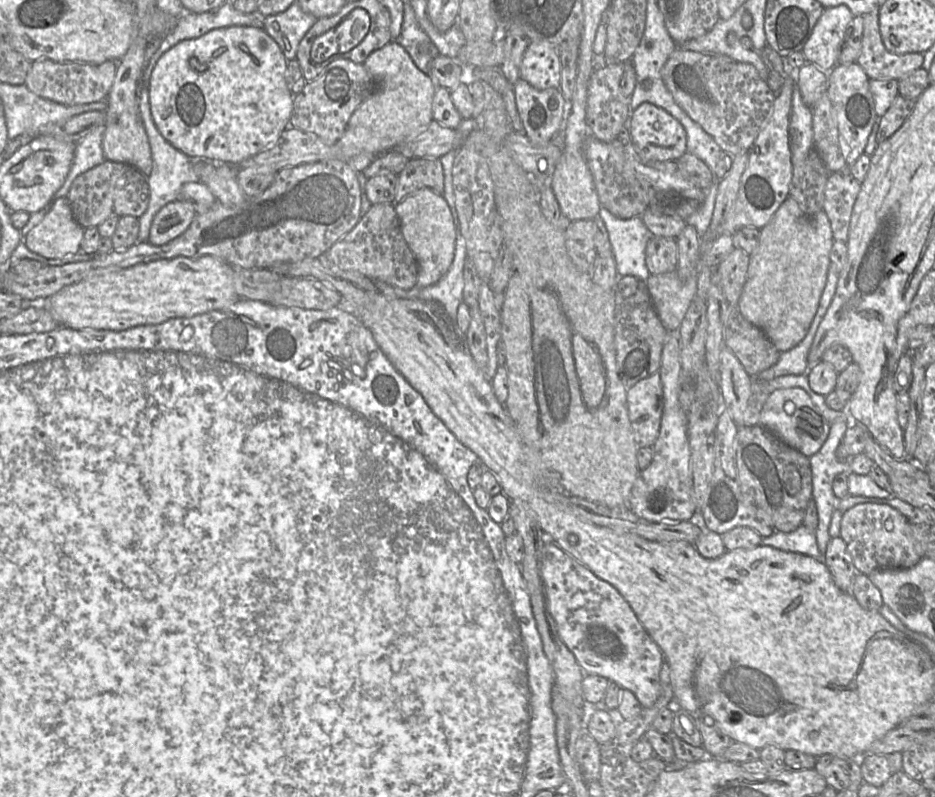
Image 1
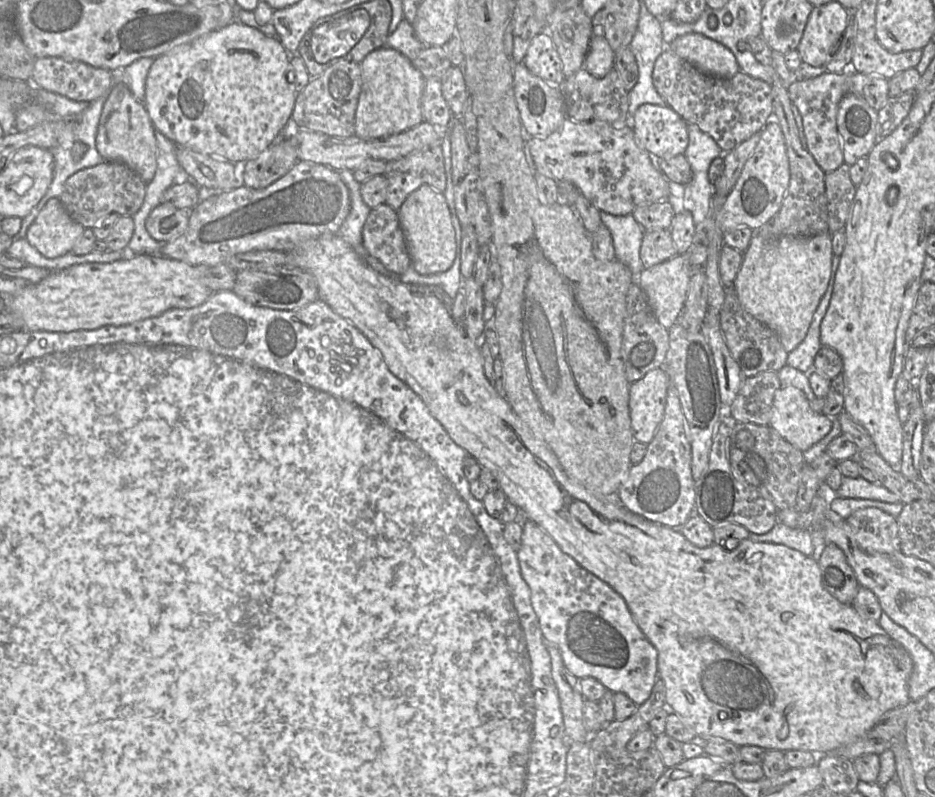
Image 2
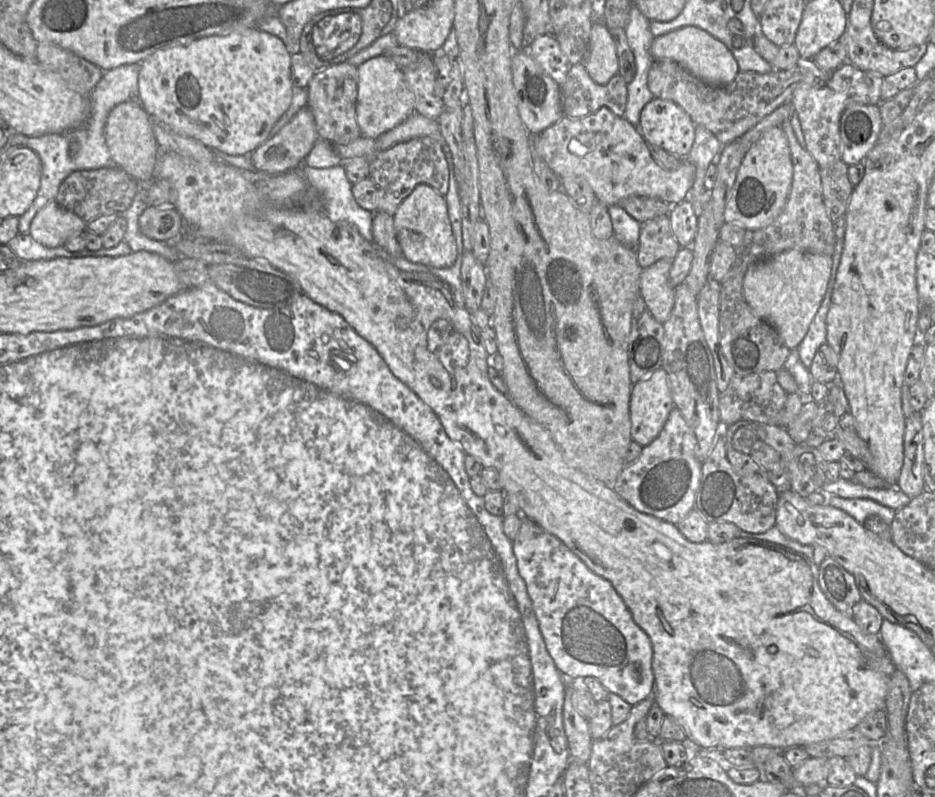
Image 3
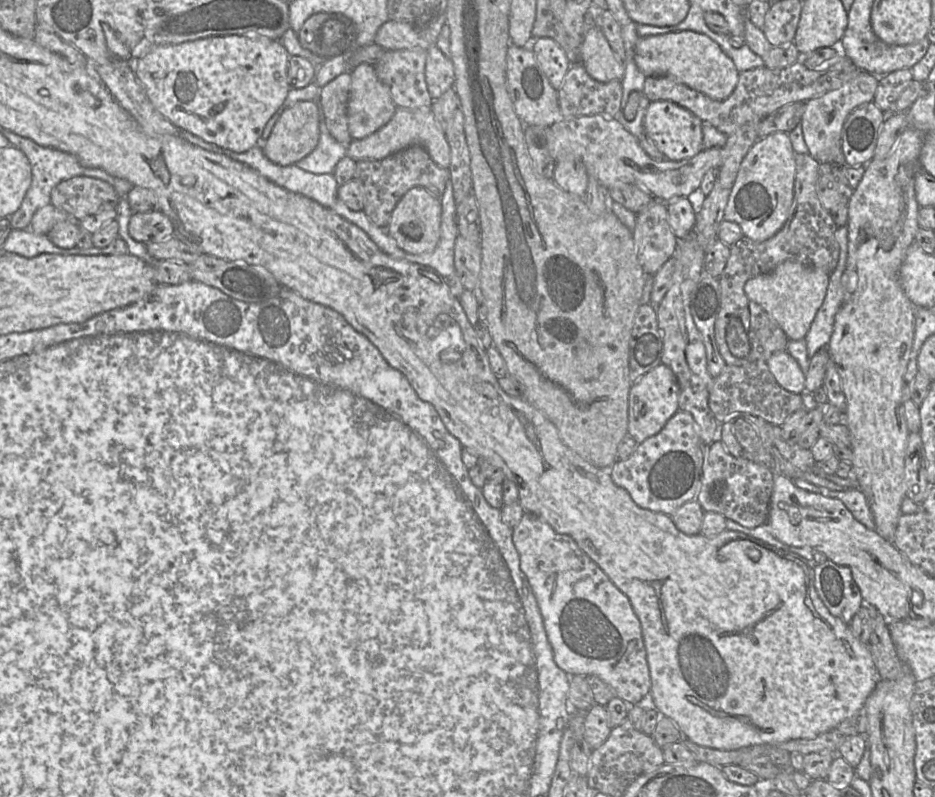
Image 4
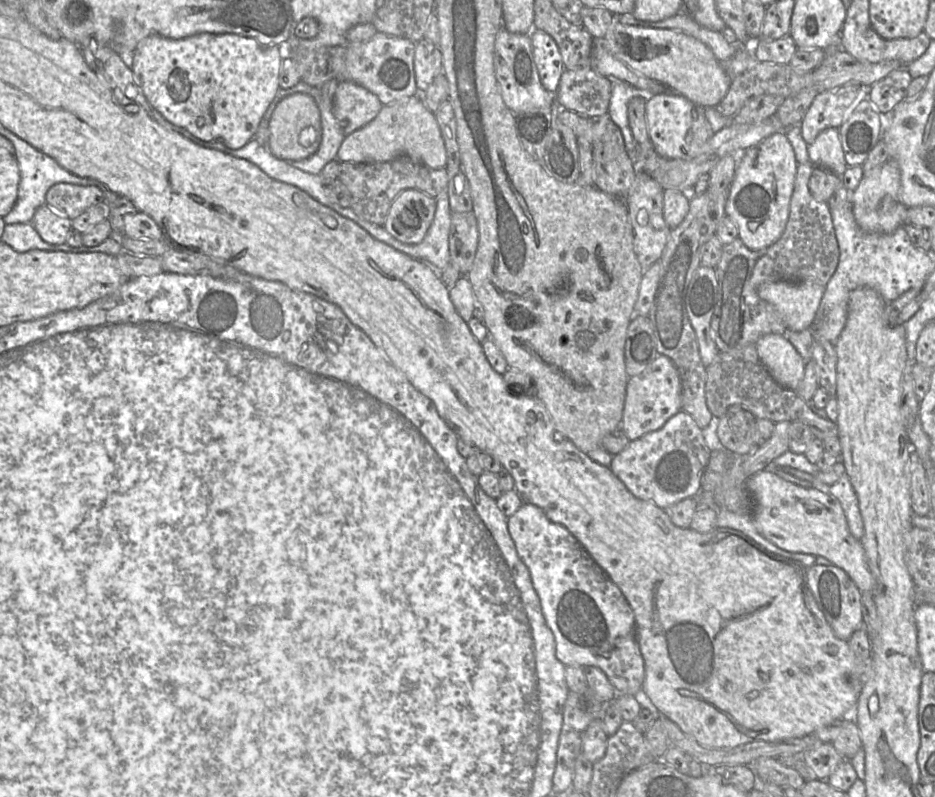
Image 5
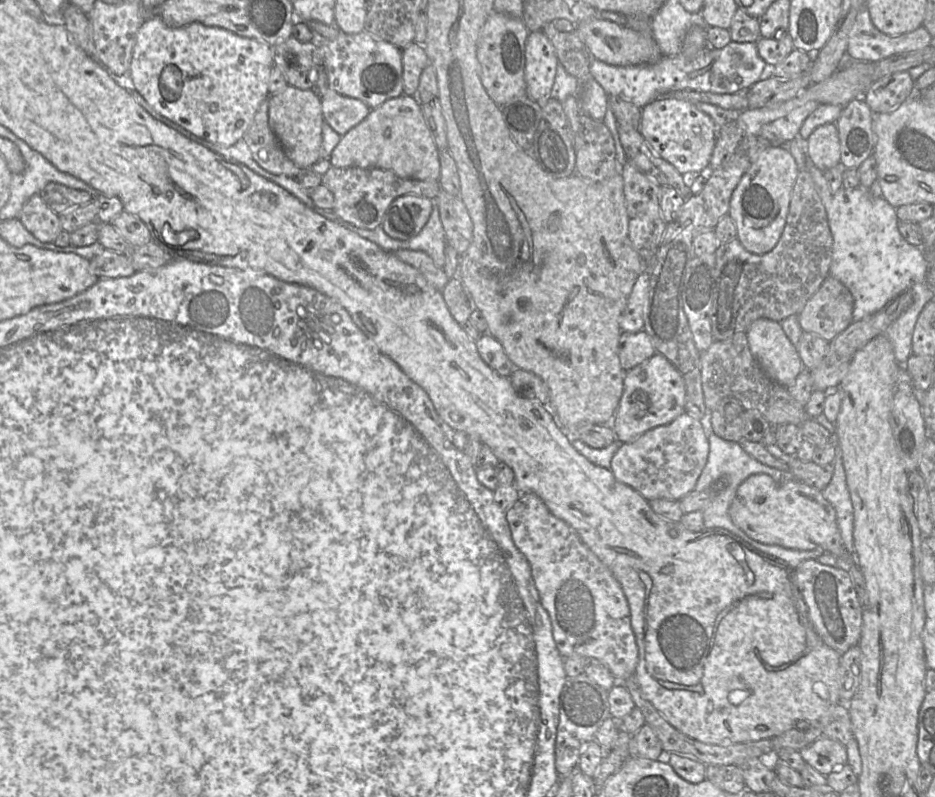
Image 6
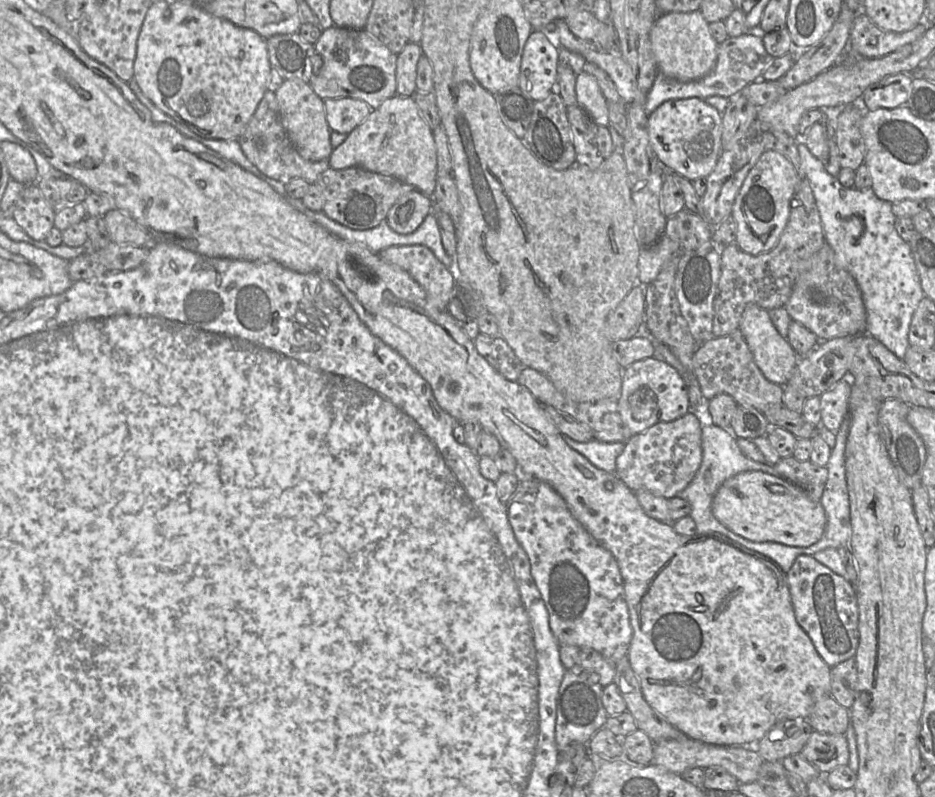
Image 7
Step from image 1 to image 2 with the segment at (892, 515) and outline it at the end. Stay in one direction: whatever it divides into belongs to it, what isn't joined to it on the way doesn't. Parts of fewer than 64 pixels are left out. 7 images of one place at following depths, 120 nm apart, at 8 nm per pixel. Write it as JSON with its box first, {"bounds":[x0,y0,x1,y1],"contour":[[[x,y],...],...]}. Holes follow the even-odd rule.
{"bounds":[846,507,901,554],"contour":[[[867,507],[855,511],[846,522],[863,551],[870,554],[901,551],[897,520],[887,512]]]}

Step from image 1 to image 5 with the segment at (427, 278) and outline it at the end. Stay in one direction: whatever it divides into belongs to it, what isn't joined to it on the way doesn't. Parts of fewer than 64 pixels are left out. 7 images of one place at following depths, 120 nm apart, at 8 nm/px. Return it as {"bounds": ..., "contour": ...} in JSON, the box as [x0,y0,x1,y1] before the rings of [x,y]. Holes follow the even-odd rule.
{"bounds":[384,189,436,244],"contour":[[[417,189],[402,191],[392,202],[384,229],[405,244],[421,242],[436,211],[436,200]]]}

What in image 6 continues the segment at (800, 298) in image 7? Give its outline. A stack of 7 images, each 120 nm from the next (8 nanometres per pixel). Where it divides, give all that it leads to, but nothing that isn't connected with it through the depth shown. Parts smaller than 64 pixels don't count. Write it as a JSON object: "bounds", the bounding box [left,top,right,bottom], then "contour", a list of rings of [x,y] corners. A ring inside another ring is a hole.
{"bounds":[797,275,854,341],"contour":[[[828,275],[797,315],[803,331],[831,341],[852,322],[854,298],[839,280]]]}

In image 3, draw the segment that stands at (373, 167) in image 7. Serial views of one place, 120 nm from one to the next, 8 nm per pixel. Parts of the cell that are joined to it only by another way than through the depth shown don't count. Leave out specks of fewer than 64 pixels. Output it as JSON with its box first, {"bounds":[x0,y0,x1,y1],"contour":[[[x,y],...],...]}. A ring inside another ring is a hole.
{"bounds":[375,113,439,151],"contour":[[[412,113],[396,127],[378,136],[375,139],[376,149],[383,151],[398,143],[422,136],[439,137],[439,124],[435,119]]]}

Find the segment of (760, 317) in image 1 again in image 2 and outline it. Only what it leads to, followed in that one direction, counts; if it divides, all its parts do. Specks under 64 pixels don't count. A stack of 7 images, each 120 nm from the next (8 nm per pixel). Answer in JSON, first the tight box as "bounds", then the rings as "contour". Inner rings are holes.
{"bounds":[733,229,834,353],"contour":[[[765,229],[754,230],[733,287],[742,307],[772,329],[789,353],[806,337],[814,313],[828,288],[834,255],[832,234],[778,236]]]}

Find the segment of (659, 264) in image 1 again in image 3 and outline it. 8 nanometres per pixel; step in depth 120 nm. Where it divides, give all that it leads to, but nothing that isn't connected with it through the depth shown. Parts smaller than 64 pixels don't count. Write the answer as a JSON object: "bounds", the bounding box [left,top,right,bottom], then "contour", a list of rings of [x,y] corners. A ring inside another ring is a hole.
{"bounds":[636,215,680,269],"contour":[[[668,215],[641,223],[636,255],[642,269],[663,258],[673,260],[680,248],[672,233]]]}

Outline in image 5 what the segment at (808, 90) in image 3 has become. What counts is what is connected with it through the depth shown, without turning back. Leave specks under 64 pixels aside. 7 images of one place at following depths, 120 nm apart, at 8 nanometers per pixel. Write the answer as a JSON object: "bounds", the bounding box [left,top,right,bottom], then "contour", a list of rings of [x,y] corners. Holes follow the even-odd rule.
{"bounds":[799,84,869,145],"contour":[[[844,84],[836,89],[818,93],[799,124],[807,145],[813,143],[822,130],[839,128],[860,100],[869,100],[869,87]]]}

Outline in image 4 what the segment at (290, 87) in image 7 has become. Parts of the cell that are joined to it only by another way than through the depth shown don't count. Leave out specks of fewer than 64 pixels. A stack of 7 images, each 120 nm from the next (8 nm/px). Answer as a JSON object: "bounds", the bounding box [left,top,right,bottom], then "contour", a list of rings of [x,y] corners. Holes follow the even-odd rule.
{"bounds":[262,101,321,166],"contour":[[[298,101],[285,109],[275,123],[270,136],[262,141],[265,156],[281,166],[293,165],[309,155],[317,146],[320,137],[321,108],[316,101]]]}

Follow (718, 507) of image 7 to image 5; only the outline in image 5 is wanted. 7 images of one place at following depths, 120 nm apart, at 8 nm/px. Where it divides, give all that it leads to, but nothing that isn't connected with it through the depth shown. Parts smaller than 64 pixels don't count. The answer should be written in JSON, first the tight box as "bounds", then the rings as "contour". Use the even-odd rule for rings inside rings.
{"bounds":[747,469,876,593],"contour":[[[765,469],[747,480],[754,508],[751,514],[758,532],[776,546],[790,551],[823,556],[843,569],[861,592],[874,593],[876,580],[869,569],[860,540],[850,532],[839,500],[817,488],[804,488],[788,482],[772,469]]]}

